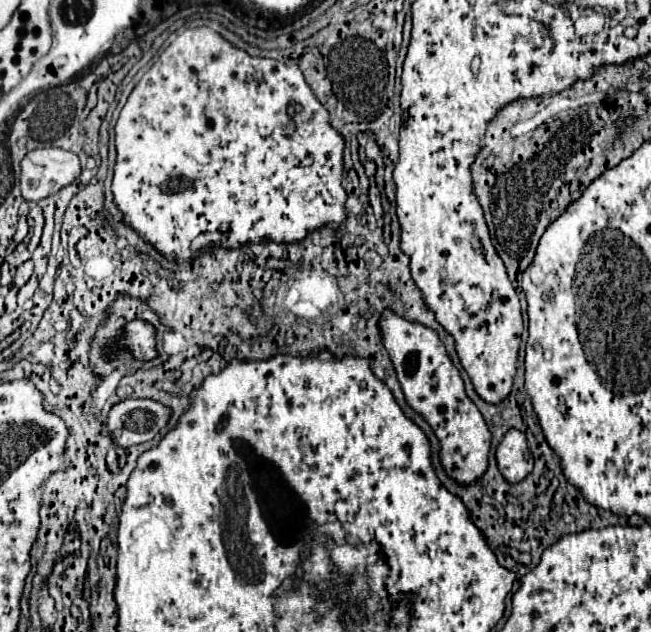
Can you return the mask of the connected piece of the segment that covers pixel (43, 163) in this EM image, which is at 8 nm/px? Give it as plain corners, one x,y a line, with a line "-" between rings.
38,148
28,152
20,162
22,198
38,202
72,184
82,168
74,152
62,148

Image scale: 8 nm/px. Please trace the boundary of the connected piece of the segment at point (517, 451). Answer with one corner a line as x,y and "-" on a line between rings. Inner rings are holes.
516,428
508,430
502,438
502,442
498,444
496,460
498,460
498,468
500,468
502,476
508,482
524,480
532,472
532,466
534,466
534,458
528,448
526,434

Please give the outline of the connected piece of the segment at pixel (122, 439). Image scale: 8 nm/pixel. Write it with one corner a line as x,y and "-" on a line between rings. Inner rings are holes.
126,398
110,408
102,430
106,430
118,446
128,448
152,440
160,428
166,426
168,418
170,408
156,400

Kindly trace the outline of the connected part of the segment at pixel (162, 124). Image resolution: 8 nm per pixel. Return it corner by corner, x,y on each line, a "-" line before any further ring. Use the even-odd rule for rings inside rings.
198,26
184,30
152,64
152,68
140,78
140,82
130,92
120,118
116,122
116,166
114,166
114,180
112,180
112,196
114,204
122,212
122,222
138,232
138,236
148,242
154,250
158,250
162,256
166,256
170,262
192,262
190,242
202,232
220,232
224,236
224,248
240,248
244,244
264,244
264,242
276,242
276,244
296,244
302,242
312,232
330,226
332,230
338,230
346,222
346,190
342,186
342,180
346,178
344,170
344,136
336,132
330,124
328,110
318,102
314,92
304,80
302,70
298,64
284,64
280,60
268,60
268,58
254,58
248,52
236,48
226,38
222,38
218,32
214,32
208,26

